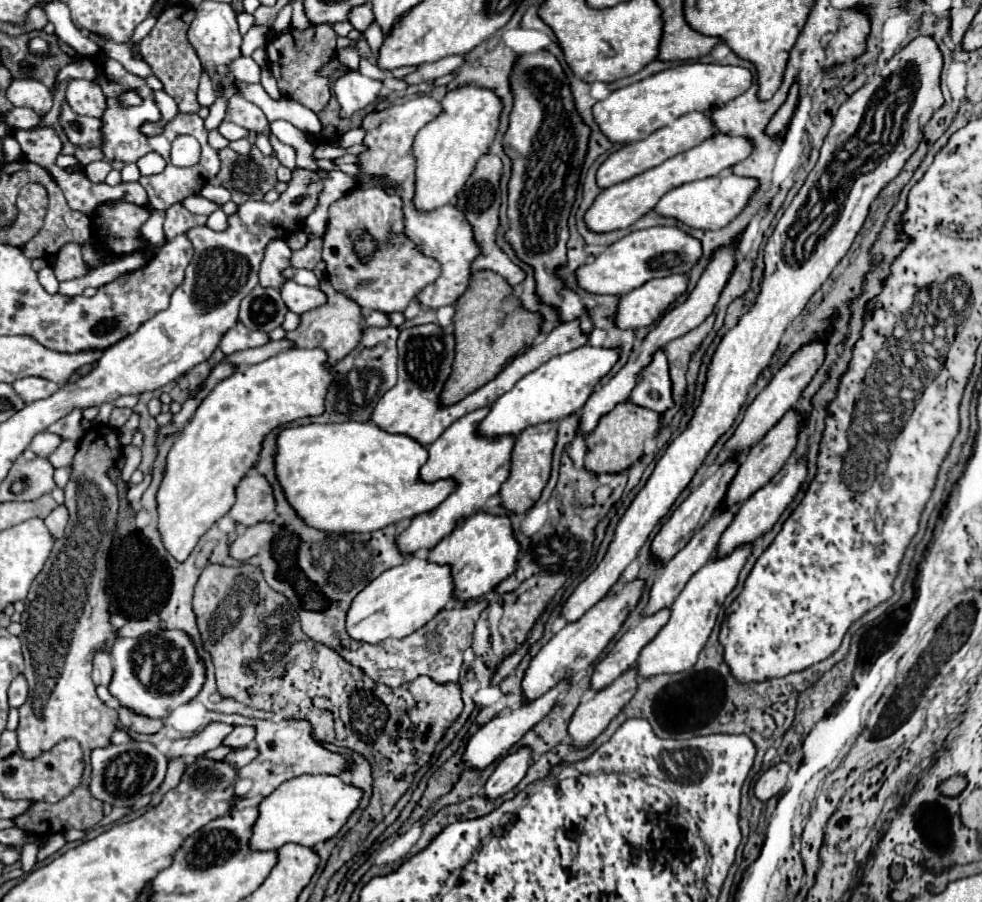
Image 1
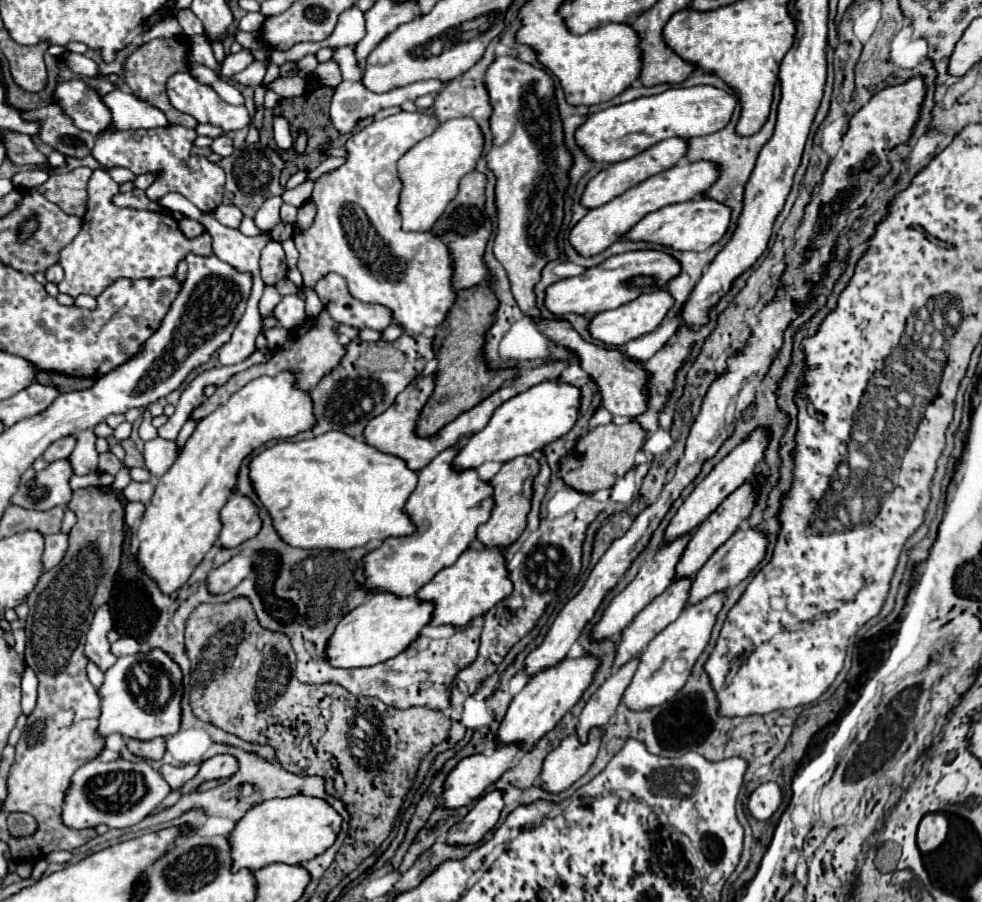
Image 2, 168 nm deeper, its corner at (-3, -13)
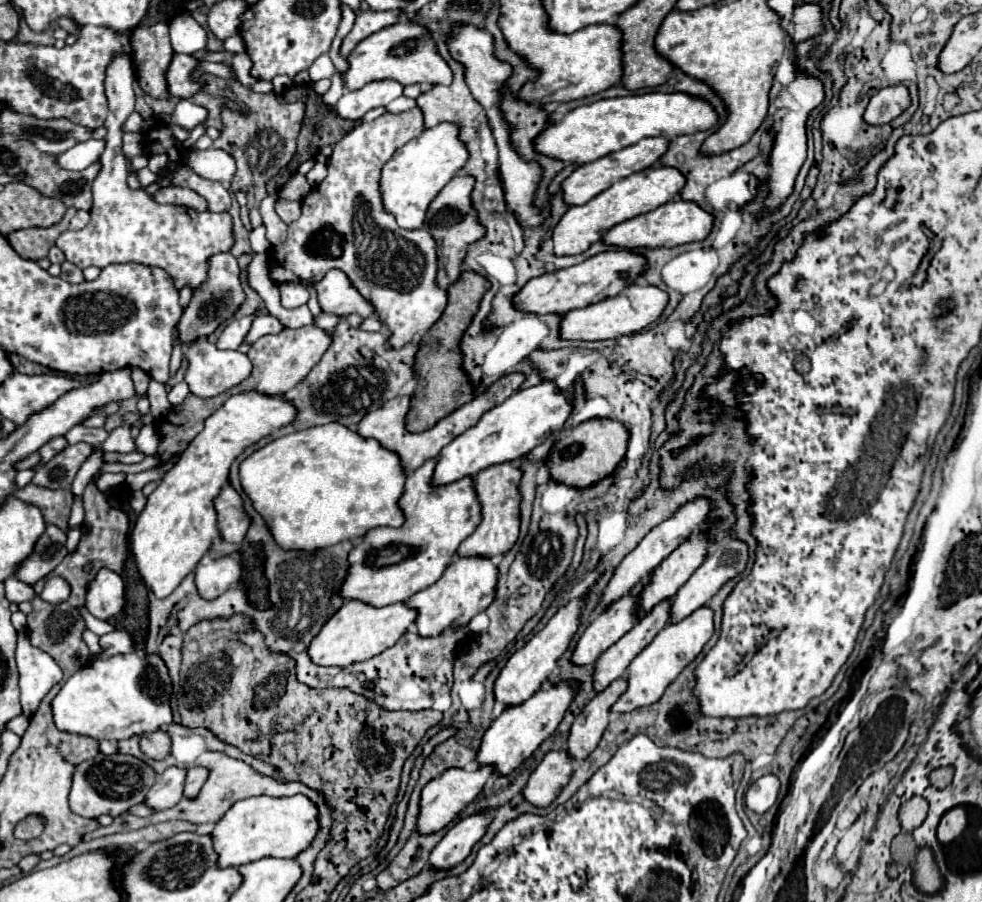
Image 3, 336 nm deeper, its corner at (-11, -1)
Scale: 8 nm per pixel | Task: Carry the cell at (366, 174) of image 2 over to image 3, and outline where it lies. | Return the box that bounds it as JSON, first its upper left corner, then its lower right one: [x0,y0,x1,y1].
[269,108,447,350]

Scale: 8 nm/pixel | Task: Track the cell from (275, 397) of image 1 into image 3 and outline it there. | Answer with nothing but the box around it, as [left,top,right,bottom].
[129,392,297,598]

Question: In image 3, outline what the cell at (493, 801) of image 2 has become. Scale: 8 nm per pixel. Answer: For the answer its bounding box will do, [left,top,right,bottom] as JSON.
[429,812,489,870]

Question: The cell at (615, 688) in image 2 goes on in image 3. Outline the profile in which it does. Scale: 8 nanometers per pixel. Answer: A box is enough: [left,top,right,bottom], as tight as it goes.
[567,678,627,760]

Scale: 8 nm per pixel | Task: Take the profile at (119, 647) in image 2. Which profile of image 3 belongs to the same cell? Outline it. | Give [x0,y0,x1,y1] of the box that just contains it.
[93,630,133,660]

